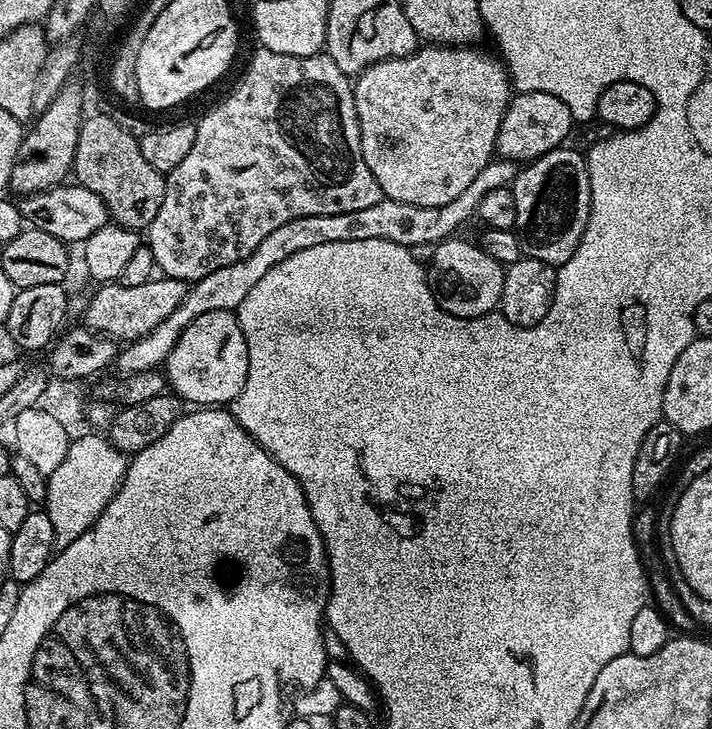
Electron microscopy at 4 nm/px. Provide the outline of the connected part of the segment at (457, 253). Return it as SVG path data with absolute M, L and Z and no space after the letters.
M461 238L440 241L431 249L432 261L426 264L428 285L442 310L458 318L478 318L497 311L502 298L505 265L486 254L479 243Z

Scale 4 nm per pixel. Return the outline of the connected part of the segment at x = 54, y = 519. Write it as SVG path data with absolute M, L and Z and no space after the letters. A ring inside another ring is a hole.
M92 435L96 436L80 436L77 440L75 437L68 445L66 458L62 458L62 462L58 462L58 466L47 473L48 489L42 508L54 526L57 549L74 542L74 538L91 528L114 498L128 469L129 457L114 447L107 435Z

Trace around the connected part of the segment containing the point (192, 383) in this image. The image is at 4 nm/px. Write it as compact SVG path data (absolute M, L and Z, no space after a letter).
M210 310L206 314L198 314L186 330L178 338L176 345L170 350L162 365L162 372L167 377L167 387L181 401L192 406L228 406L242 394L242 386L246 386L246 370L248 369L248 351L246 338L242 334L242 326L238 322L235 311Z

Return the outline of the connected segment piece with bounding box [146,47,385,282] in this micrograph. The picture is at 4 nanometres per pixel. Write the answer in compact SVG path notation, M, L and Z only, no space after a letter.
M257 47L255 51L236 89L221 104L214 105L201 120L195 121L194 146L190 146L190 154L186 154L186 158L182 158L174 170L166 173L162 206L158 206L158 214L146 230L146 247L154 254L157 269L175 280L195 282L206 278L206 274L214 274L214 270L222 270L222 266L234 266L234 262L242 262L246 254L254 254L254 250L258 250L258 242L262 242L266 234L278 230L278 226L294 218L306 218L310 214L350 214L350 210L366 210L374 206L374 202L385 199L374 174L370 174L370 166L366 166L366 158L362 158L360 127L349 77L338 70L338 66L334 66L326 54L291 56L274 54L274 50L262 47Z

